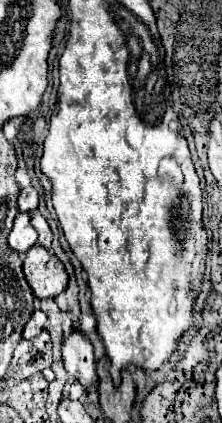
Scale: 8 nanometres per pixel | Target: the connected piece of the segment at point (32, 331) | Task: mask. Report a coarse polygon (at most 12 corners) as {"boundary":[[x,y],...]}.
{"boundary":[[34,310],[22,338],[38,336],[44,330],[46,314]]}

